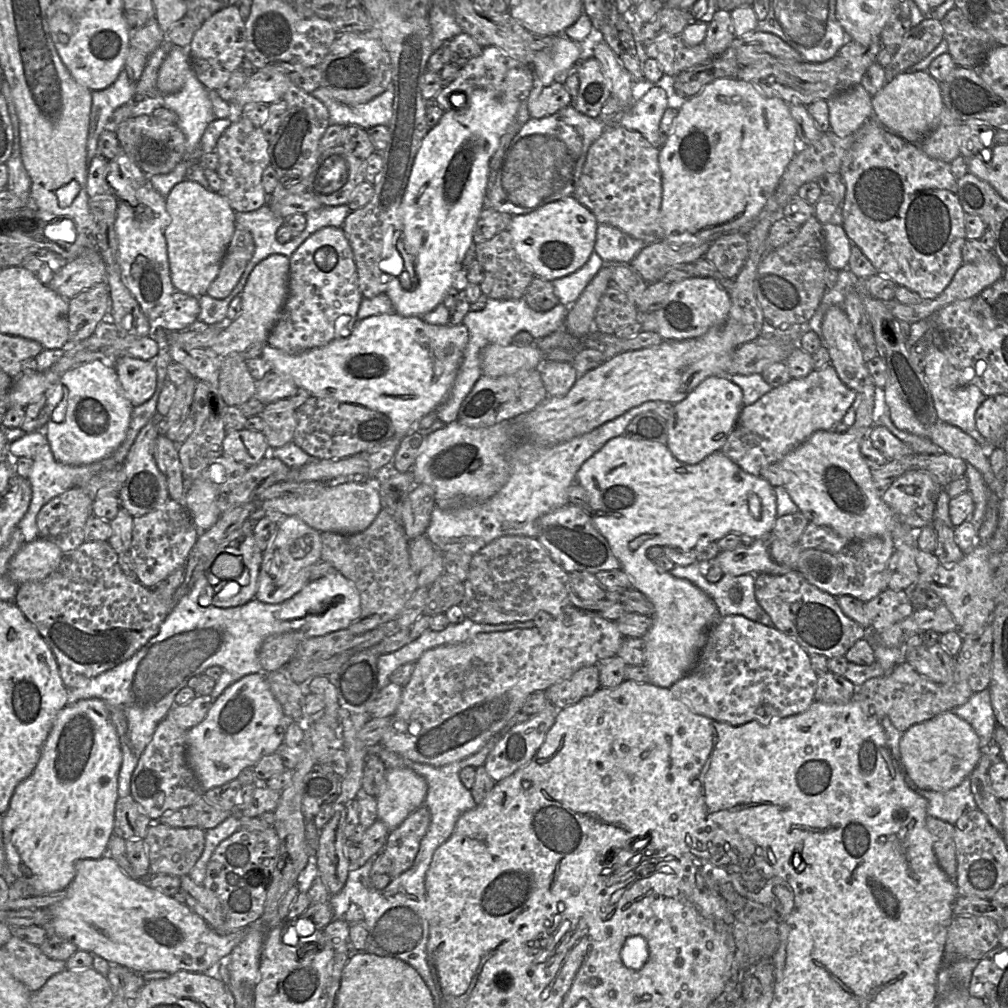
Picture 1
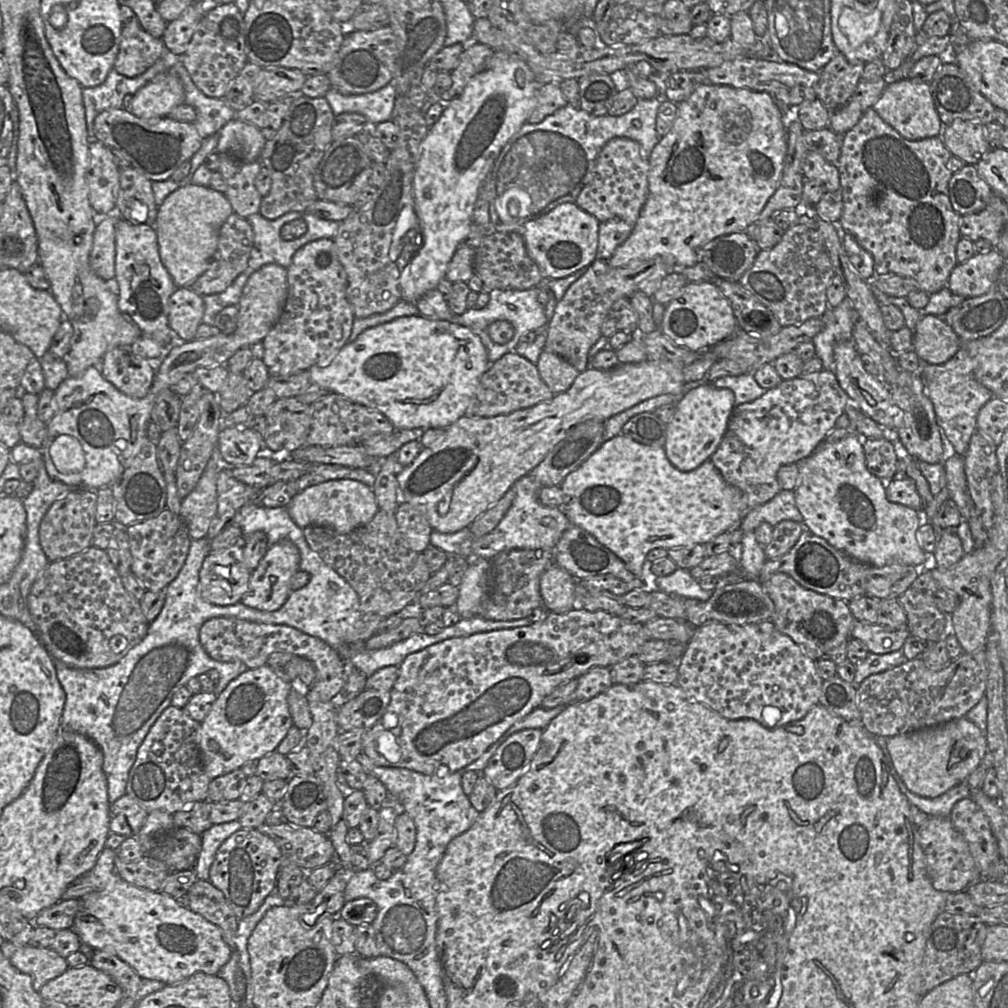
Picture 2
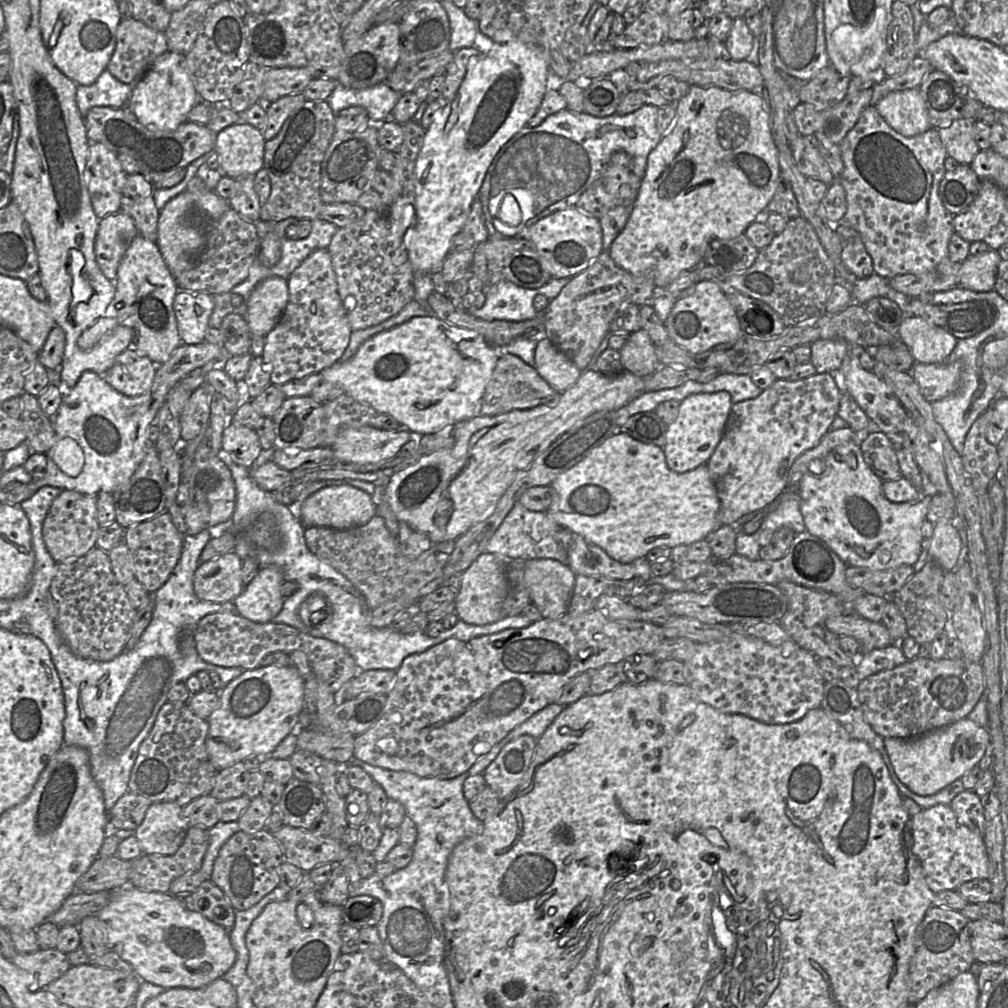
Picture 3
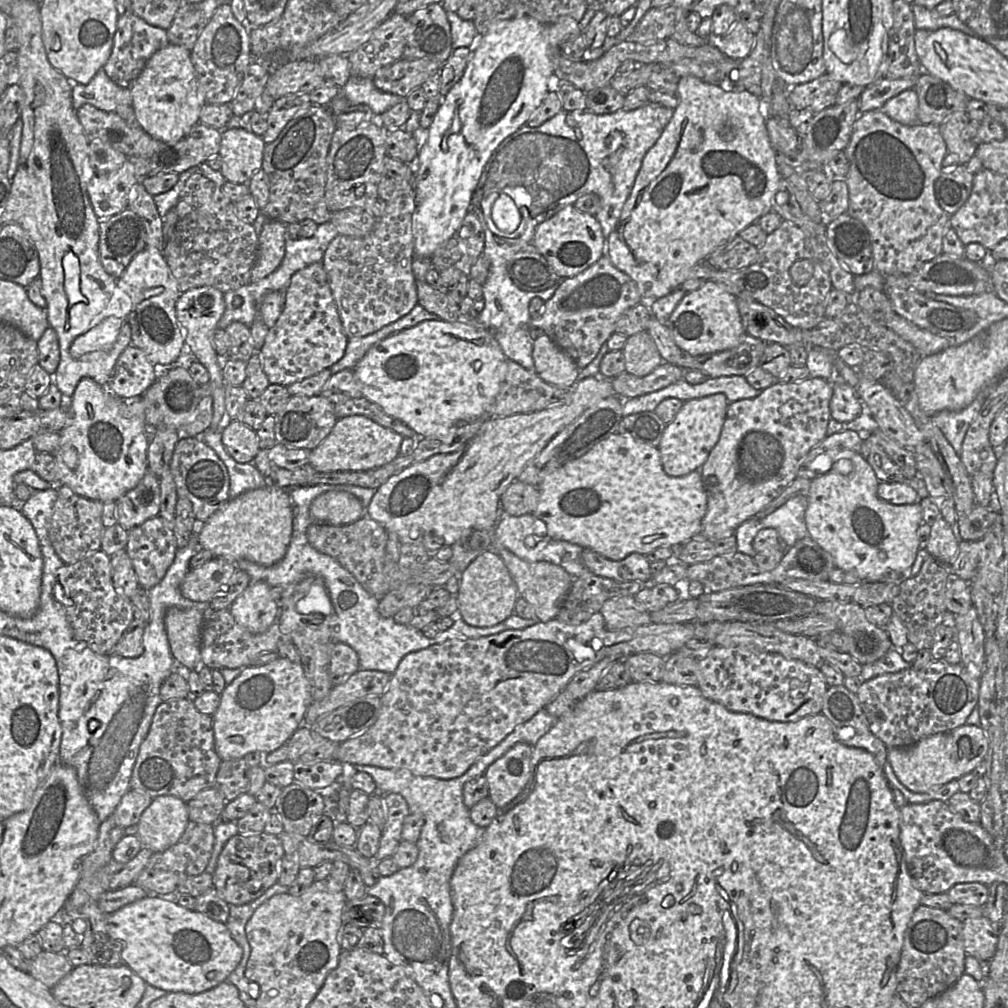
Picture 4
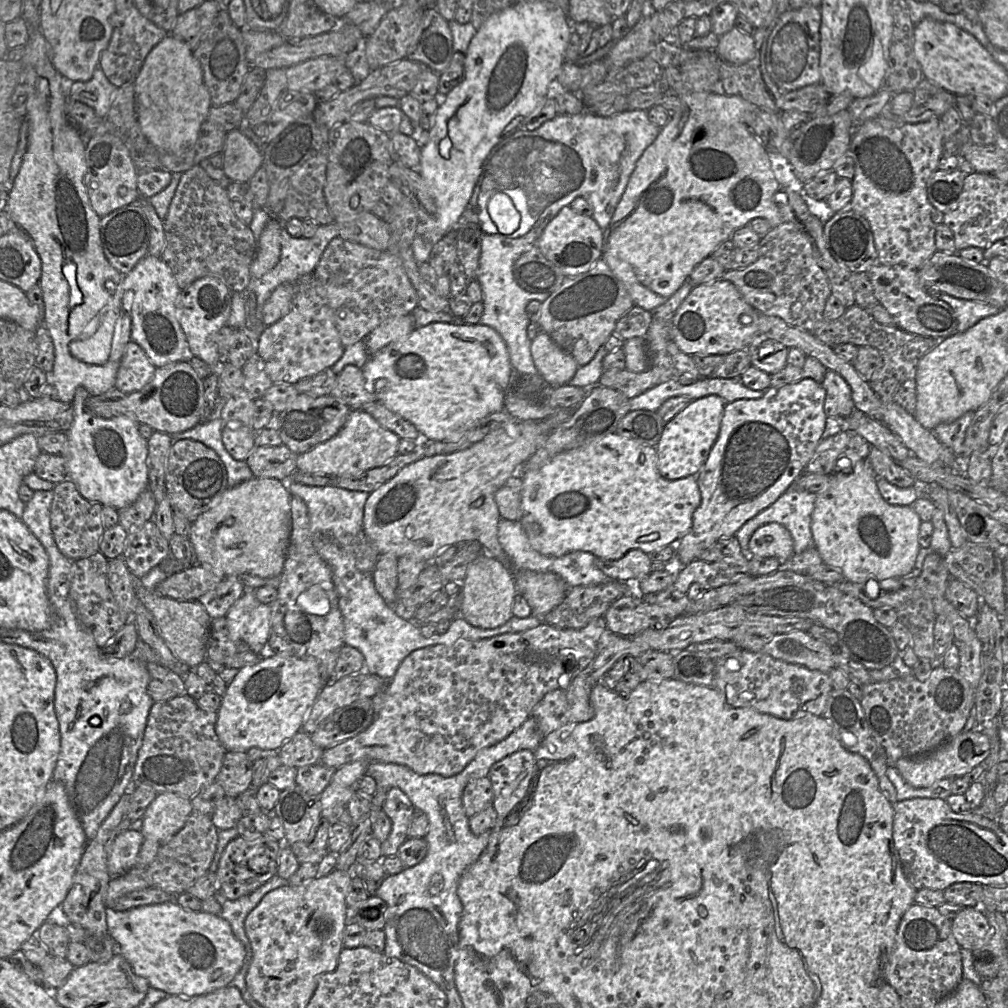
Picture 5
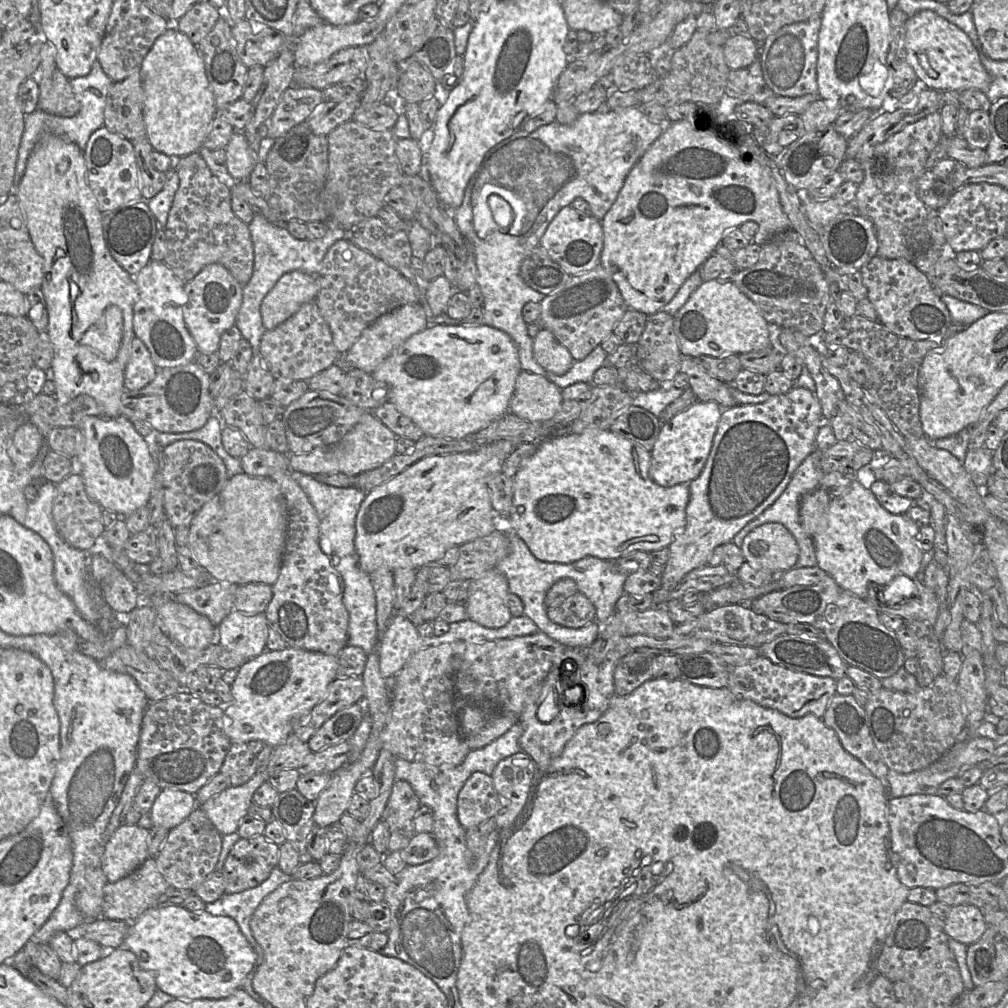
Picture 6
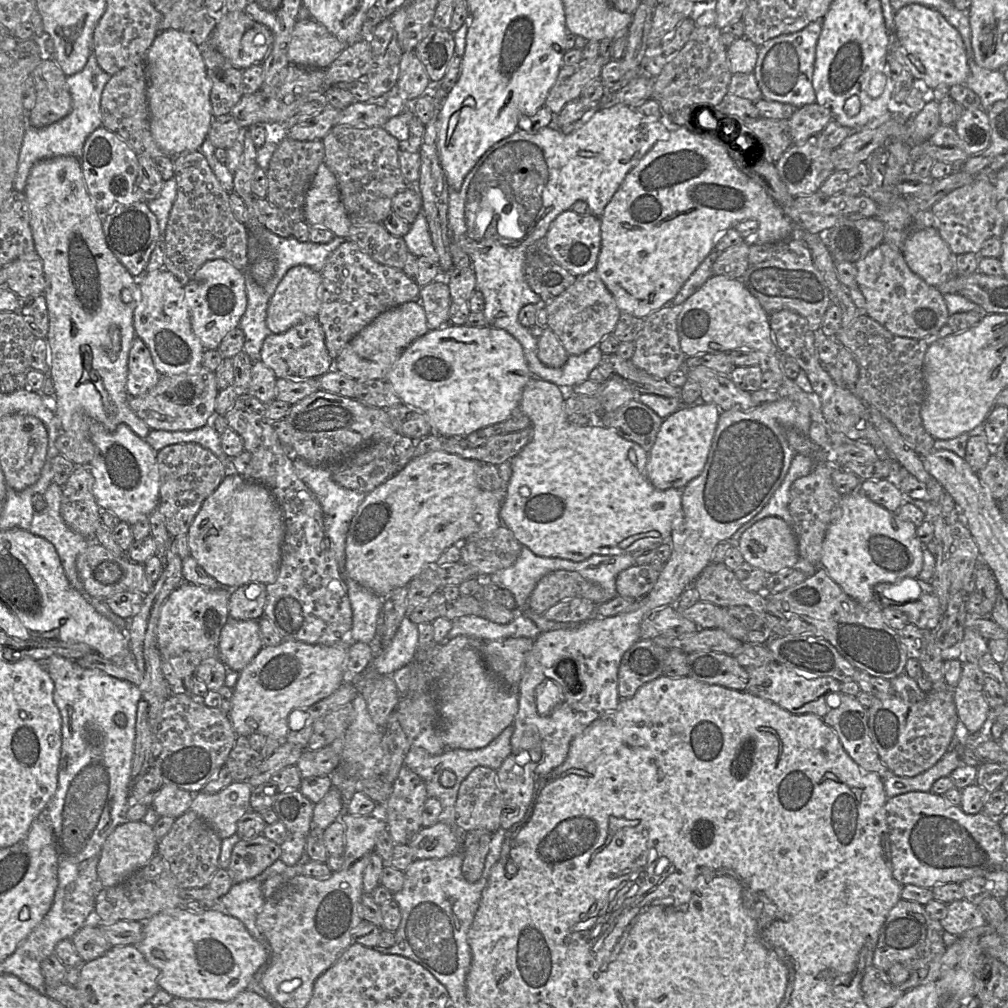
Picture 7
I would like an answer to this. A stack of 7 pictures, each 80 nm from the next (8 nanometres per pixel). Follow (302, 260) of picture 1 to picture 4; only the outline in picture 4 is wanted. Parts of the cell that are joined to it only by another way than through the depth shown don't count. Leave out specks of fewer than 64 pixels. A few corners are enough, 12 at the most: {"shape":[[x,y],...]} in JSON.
{"shape":[[322,261],[297,271],[259,352],[287,387],[344,356]]}

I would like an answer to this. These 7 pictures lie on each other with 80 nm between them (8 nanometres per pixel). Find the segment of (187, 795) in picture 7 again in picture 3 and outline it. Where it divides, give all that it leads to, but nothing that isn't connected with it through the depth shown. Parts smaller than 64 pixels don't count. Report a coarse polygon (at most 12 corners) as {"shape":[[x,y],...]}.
{"shape":[[152,803],[134,836],[142,854],[173,855],[183,807]]}

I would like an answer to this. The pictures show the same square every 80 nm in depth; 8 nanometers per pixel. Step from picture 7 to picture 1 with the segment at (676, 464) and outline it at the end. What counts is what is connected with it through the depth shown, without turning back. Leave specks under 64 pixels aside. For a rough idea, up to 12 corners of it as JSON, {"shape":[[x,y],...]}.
{"shape":[[704,379],[667,421],[667,447],[694,465],[720,451],[743,406],[740,386]]}

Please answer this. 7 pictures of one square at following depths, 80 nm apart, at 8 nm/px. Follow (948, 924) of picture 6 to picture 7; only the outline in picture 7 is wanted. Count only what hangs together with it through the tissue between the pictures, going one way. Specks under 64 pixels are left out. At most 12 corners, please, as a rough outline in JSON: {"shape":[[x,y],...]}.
{"shape":[[962,899],[947,904],[940,924],[962,936],[983,927],[978,906]]}

